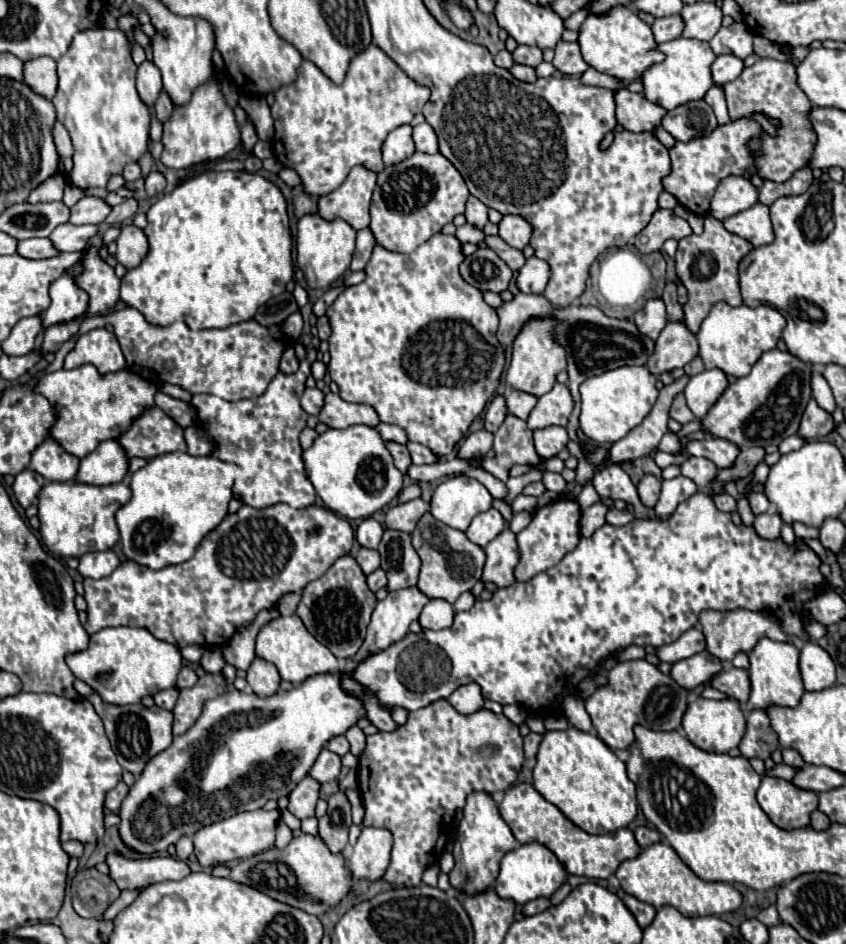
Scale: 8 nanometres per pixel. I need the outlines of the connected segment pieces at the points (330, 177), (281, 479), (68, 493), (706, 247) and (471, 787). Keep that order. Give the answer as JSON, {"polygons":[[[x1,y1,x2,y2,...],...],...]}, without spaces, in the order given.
{"polygons":[[[368,45,362,53,358,53,346,71,346,79,336,85,332,83,312,61,304,59,300,65,298,79,292,85,284,85,276,91,276,101,272,105,272,119,276,127,276,135,272,139,272,149,282,167,290,167,298,173,302,187,308,195,322,197,334,191,348,175,348,171,356,165,362,165,374,173,384,169,382,163,382,143,386,135,412,121,416,113,422,111,426,101,430,99,430,89,418,85,410,79,378,45]],[[310,349,306,359,300,361,298,373,276,373,268,389,254,399,226,401,214,395,192,395,190,403,196,409,198,421,214,441,212,457,234,463,240,469,232,493,244,505,266,509,276,503,286,503,296,509,306,509,316,501,314,487,306,481,302,447,298,443,298,435,308,419,308,413,300,407,300,397,304,393,304,381,310,375,310,363,316,356,317,350]],[[78,481,46,483,38,493,38,519,44,545,60,557,82,557,94,549,112,549,120,539,116,527,116,511,130,499,126,483,112,483,104,487,86,485]],[[706,215,704,231,700,235,688,235,678,241,676,251,676,275,688,291,688,303,684,305,684,321,692,333,698,333,700,323,710,313,712,305,726,301,732,307,742,305,740,285,738,285,738,263,752,249,750,241,724,229,722,221]],[[438,699,434,703,430,703,428,707,422,707,418,711,410,711,408,713,408,721,404,725,398,725,394,731,386,733,386,731,378,731,374,735,368,735,366,737,366,749,364,753,360,755,360,763,358,763,358,791,362,795,362,805,364,805,364,821,362,825,370,825,370,827,382,827,382,829,388,829,392,835,394,835,394,849,392,849,392,865,390,869,386,869,386,875,384,879,390,883,390,885,396,885,396,887,418,887,422,881,422,873,426,867,434,865,438,859,440,859,440,853,444,851,446,843,448,843,448,835,452,831,452,821,454,821,454,815,458,809,464,809,466,805,466,797,472,793,472,791,486,791,486,793,496,793,496,791,504,791,506,787,510,787,518,773,520,773,520,767,522,767,522,761,524,759,524,753,522,753,522,735,518,731,518,725,514,725,510,719,506,719,502,713,496,715,488,709,480,709,472,715,462,715,458,713,446,699]]]}

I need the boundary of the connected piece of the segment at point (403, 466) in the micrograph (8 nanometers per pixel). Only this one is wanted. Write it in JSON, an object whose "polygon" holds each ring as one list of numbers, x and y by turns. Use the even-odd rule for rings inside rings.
{"polygon":[[386,441,386,449,390,451,390,455,392,455,392,459,394,459,394,465,396,465,402,473,406,473,408,465,412,463,406,445,400,445,400,443,394,443,394,441]]}

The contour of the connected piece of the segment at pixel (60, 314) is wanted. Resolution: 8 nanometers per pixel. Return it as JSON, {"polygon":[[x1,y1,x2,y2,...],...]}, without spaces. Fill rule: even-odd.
{"polygon":[[62,273,62,277,50,285,50,301,50,307,42,313,44,329,84,317,88,311,88,293,74,285,70,273]]}

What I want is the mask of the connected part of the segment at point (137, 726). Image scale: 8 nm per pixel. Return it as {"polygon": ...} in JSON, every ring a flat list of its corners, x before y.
{"polygon":[[90,695,90,703,94,705,96,713,104,721,106,735,112,743,112,749,118,757,118,763,130,771,134,777,140,777,144,765,164,751,172,743,172,713,154,707,144,707,142,703,136,705,106,705,98,695]]}

